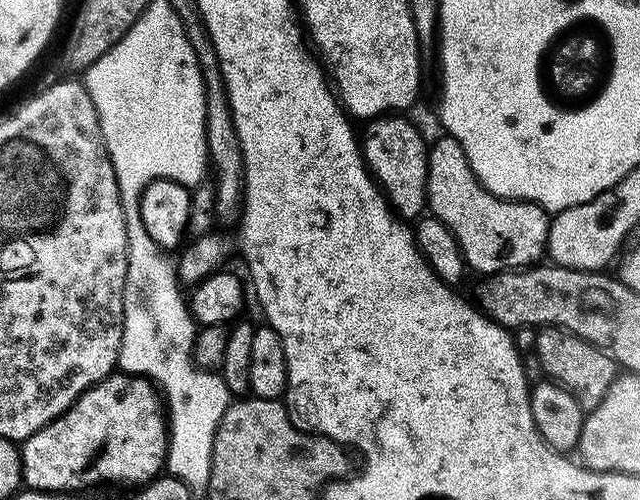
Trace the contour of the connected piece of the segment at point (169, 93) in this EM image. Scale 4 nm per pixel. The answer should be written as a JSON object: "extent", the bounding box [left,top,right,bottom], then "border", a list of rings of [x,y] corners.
{"extent":[85,33,209,211],"border":[[[126,33],[108,53],[101,55],[101,59],[85,71],[85,84],[97,107],[103,141],[107,144],[107,154],[111,156],[115,178],[121,187],[119,194],[127,211],[138,210],[139,200],[148,182],[158,177],[168,177],[171,181],[180,181],[182,185],[196,187],[202,183],[207,171],[209,173],[206,91],[198,61],[175,61],[163,69],[145,69],[143,65],[149,65],[149,57],[143,55],[143,49],[133,43]]]}

